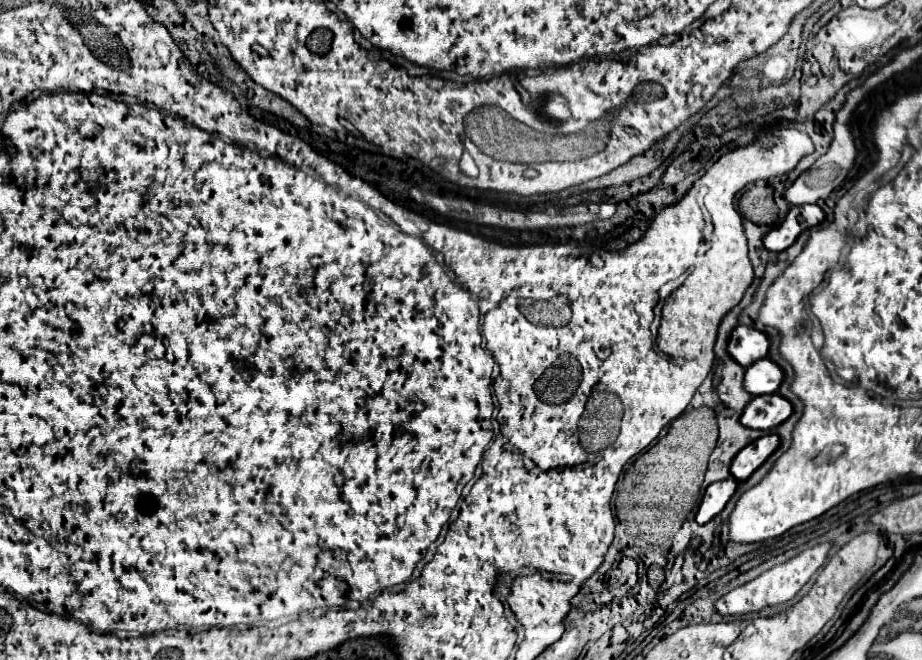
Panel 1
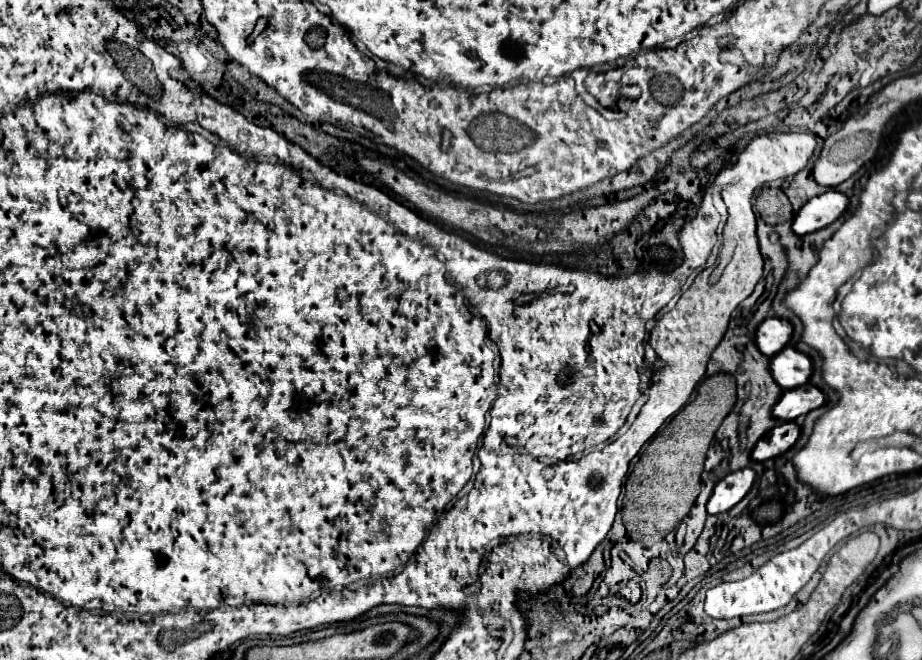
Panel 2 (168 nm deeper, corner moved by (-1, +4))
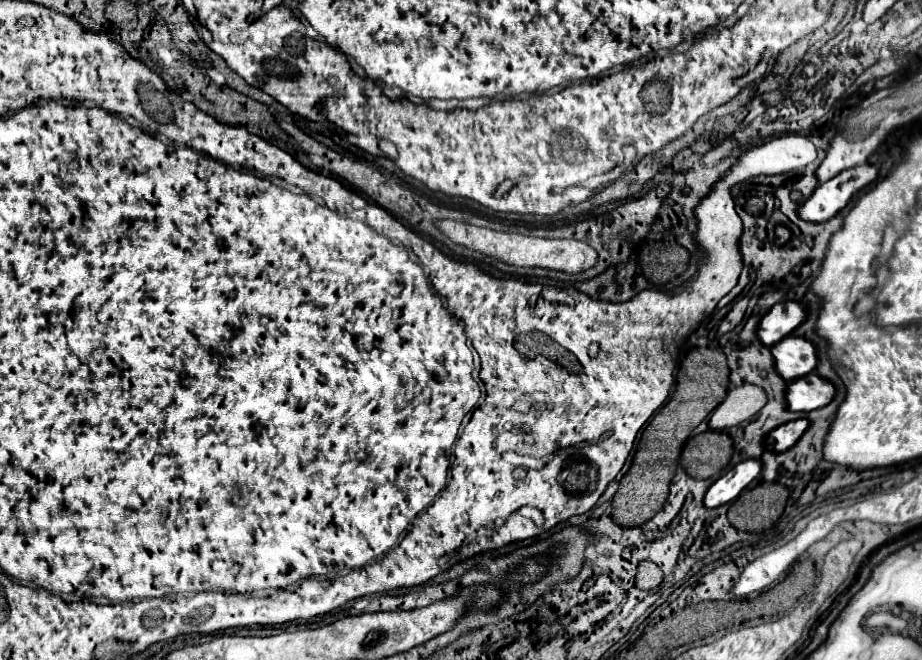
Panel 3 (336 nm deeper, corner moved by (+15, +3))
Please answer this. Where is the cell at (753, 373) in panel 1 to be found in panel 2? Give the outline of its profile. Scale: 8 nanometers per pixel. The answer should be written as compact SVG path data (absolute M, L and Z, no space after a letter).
M786 346L784 350L780 350L772 362L770 362L770 370L774 380L782 386L782 388L796 388L802 386L810 380L812 376L812 358L806 356L804 352Z

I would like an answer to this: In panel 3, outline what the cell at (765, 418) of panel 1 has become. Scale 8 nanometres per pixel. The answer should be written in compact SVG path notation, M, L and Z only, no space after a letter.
M816 373L804 375L786 387L786 407L790 411L808 413L828 405L834 397L834 387Z

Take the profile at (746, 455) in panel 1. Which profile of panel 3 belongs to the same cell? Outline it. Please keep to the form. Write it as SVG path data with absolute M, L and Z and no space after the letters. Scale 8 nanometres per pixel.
M796 419L796 421L788 421L776 429L772 429L768 435L766 435L766 441L764 441L764 447L768 451L774 451L774 453L780 453L784 449L790 449L796 439L802 437L802 433L806 431L808 427L808 419Z

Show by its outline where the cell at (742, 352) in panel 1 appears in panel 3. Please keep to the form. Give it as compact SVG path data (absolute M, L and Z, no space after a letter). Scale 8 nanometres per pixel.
M786 301L774 305L758 323L758 341L766 347L776 345L780 339L790 335L806 317L806 311L796 301Z

